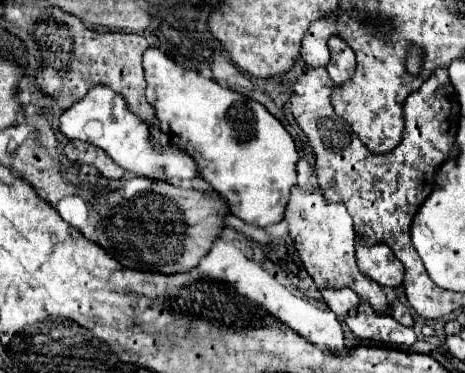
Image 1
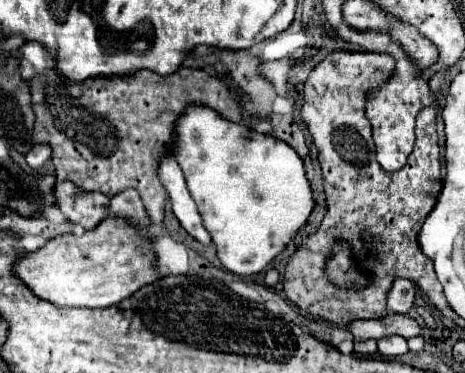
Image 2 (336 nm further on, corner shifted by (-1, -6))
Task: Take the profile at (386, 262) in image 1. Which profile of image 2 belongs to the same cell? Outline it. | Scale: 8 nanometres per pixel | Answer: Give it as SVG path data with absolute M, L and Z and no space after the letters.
M398 278L394 282L394 286L392 286L392 290L388 292L388 308L390 308L390 312L408 314L412 310L414 296L416 296L414 284L410 280Z

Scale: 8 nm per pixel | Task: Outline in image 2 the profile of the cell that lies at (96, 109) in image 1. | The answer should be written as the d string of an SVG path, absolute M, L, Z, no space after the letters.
M34 146L34 150L30 150L30 154L26 154L26 162L32 170L40 170L46 162L50 160L50 146Z

